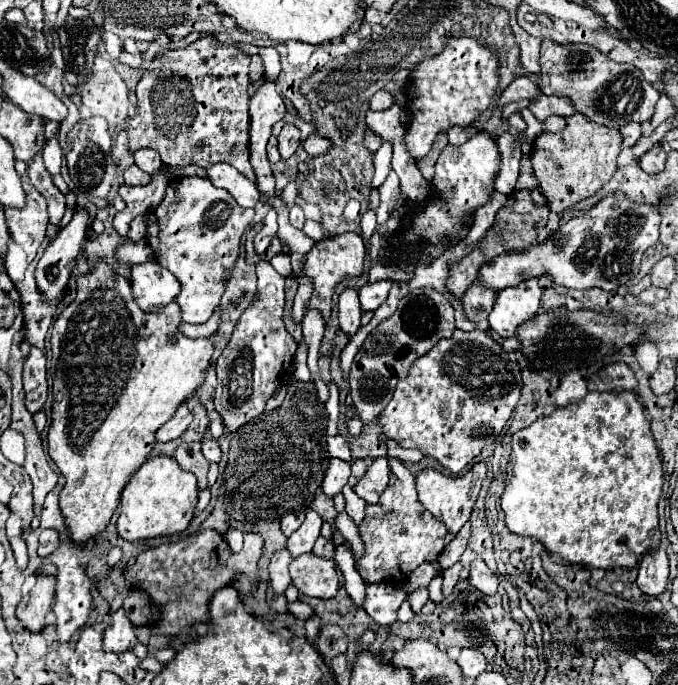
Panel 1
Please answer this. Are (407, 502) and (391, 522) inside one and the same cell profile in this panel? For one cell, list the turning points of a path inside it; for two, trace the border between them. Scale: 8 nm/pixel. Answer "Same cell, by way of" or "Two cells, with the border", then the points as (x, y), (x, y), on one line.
Same cell, by way of (401, 515)

